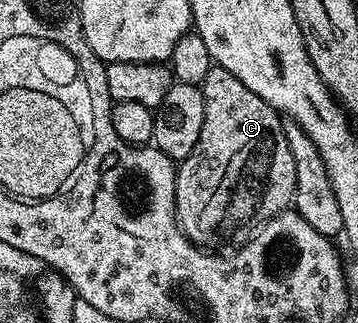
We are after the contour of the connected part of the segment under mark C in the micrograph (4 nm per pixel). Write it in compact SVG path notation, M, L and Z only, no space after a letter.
M213 64L212 69L206 71L206 79L199 87L206 103L206 119L202 123L202 135L198 135L198 143L194 143L194 151L190 151L185 161L179 162L174 203L176 222L193 245L212 247L215 241L224 241L247 225L263 225L293 204L296 196L294 155L290 155L290 143L286 143L281 114L258 99L258 95L254 95L254 91L250 91L242 79Z

